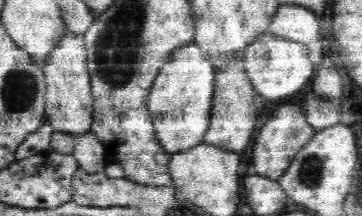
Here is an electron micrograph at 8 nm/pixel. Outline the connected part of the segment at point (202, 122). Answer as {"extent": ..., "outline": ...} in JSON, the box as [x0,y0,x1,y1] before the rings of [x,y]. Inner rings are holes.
{"extent":[147,41,216,155],"outline":[[[194,41],[172,52],[171,60],[160,68],[148,95],[147,108],[156,139],[169,155],[186,152],[204,141],[215,99],[215,72],[216,69]]]}

